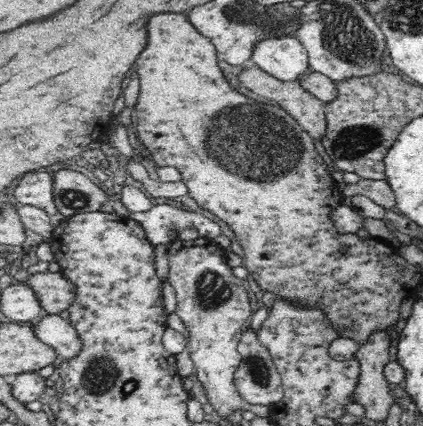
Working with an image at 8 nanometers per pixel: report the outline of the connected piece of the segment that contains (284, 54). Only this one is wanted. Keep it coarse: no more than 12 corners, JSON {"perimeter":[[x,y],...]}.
{"perimeter":[[258,34],[251,59],[283,80],[309,71],[307,49],[291,35]]}

